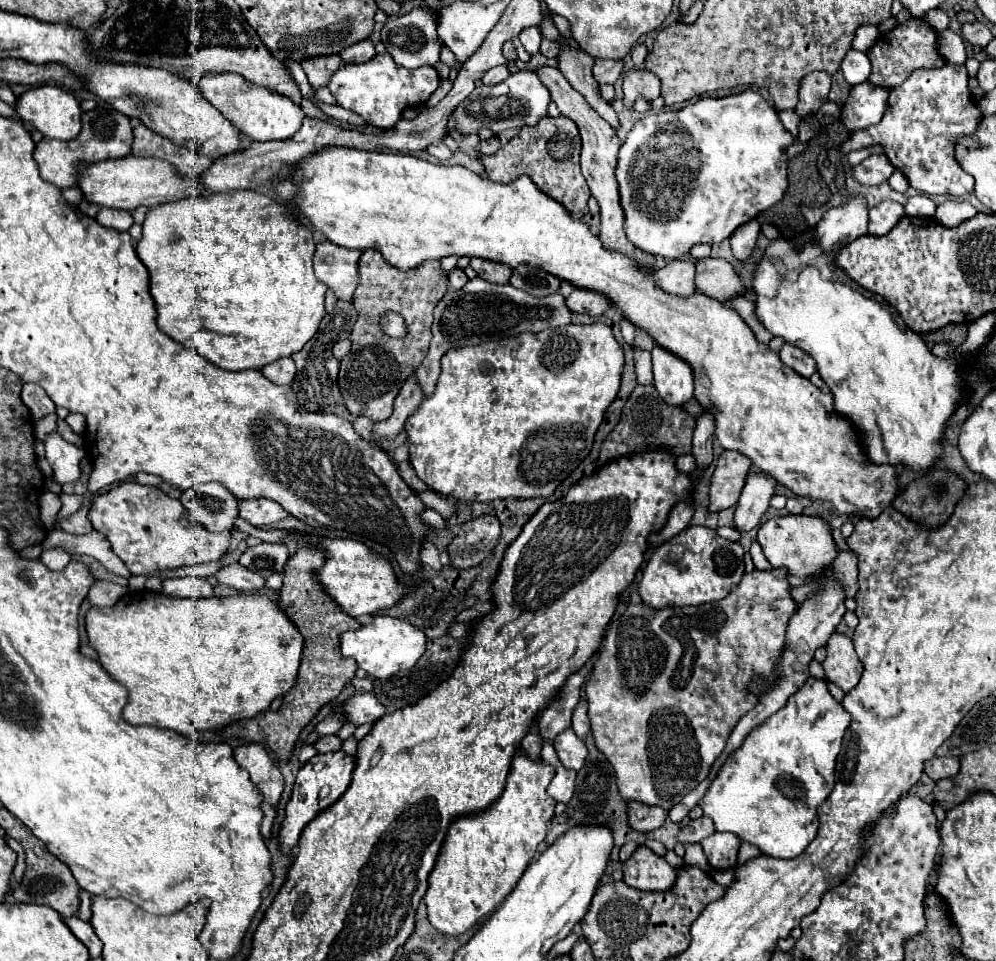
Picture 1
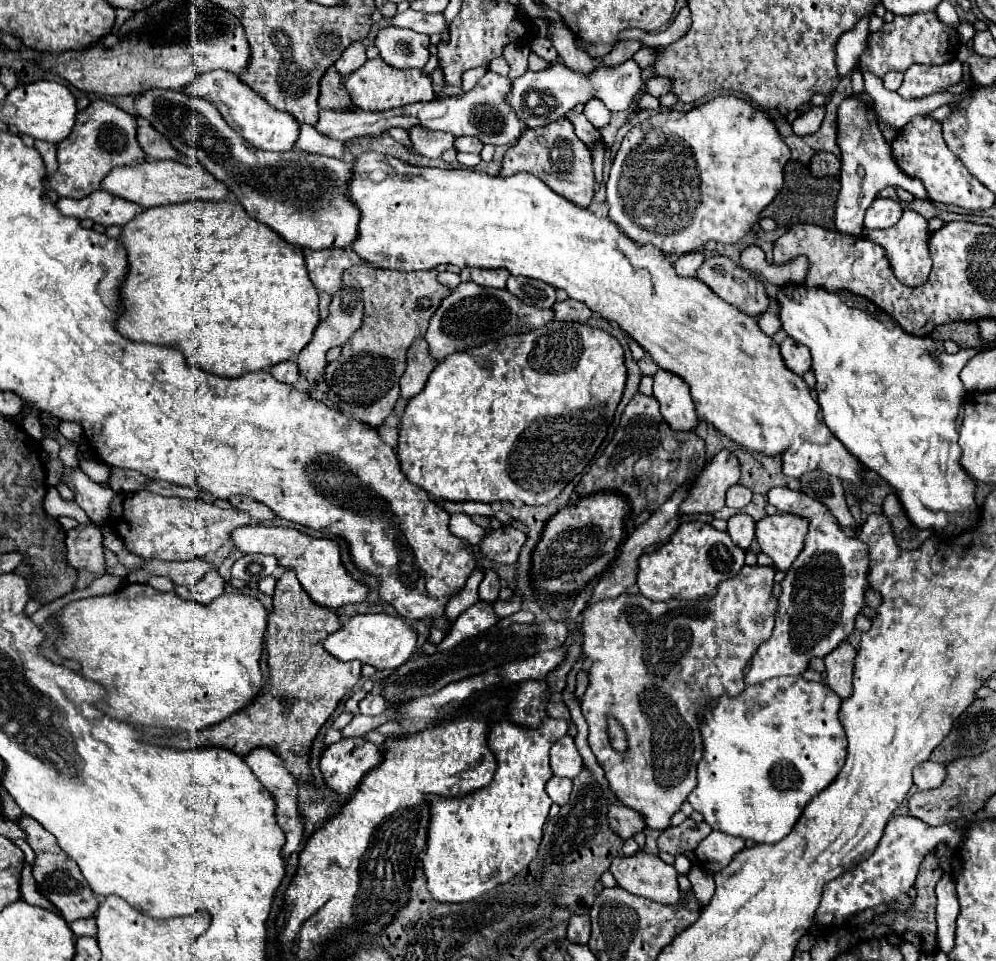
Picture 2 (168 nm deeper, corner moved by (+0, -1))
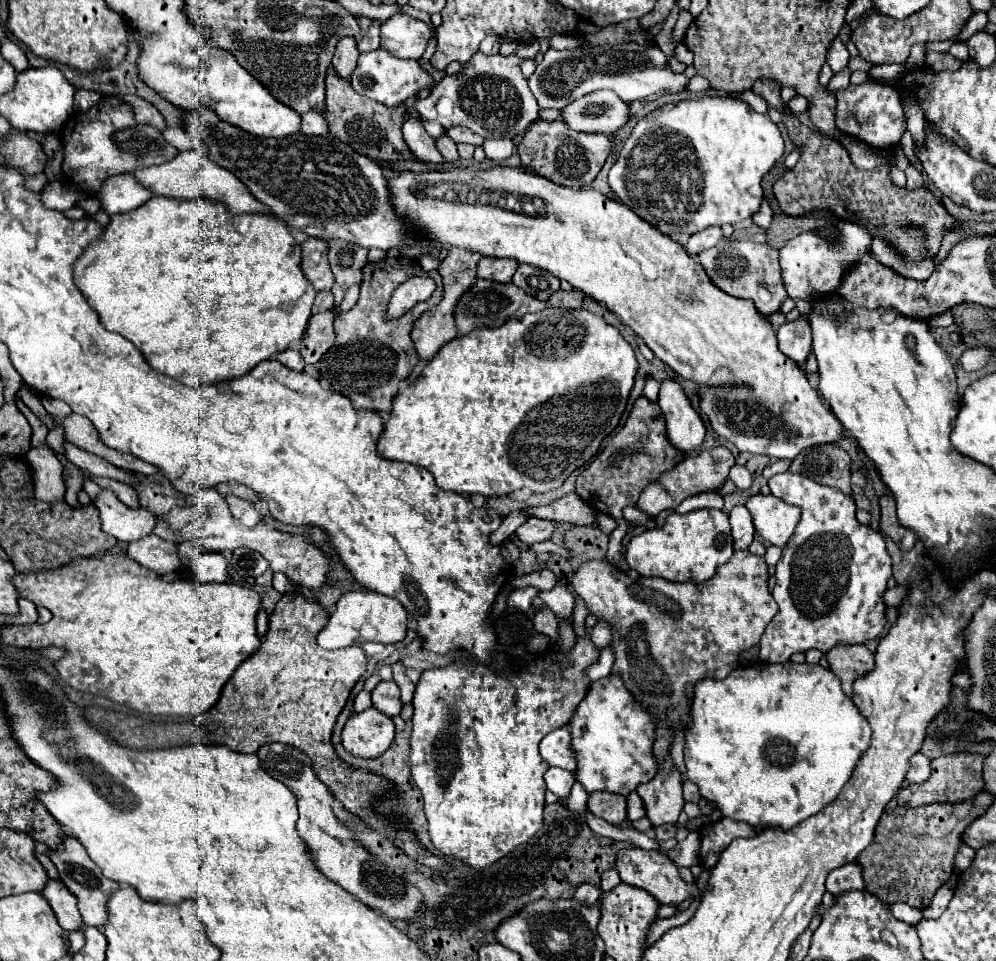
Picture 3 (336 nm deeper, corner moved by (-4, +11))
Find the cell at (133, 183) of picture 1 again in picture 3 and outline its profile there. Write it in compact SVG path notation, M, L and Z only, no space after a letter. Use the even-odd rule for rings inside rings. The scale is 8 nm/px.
M193 148L193 150L179 152L173 160L167 160L167 162L157 164L157 166L137 168L133 172L133 176L139 184L143 184L147 190L151 190L157 196L173 196L173 198L183 198L183 200L209 198L209 200L225 202L233 214L267 212L263 208L263 204L255 202L255 198L247 192L247 186L235 174L231 174L225 168L211 162L203 148Z

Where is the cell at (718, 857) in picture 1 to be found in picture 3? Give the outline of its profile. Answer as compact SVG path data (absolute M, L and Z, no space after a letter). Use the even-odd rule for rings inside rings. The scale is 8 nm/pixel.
M719 820L713 824L707 824L699 830L701 836L701 862L707 868L713 868L719 862L719 854L731 844L735 838L751 838L755 832L749 824L739 824L735 820Z

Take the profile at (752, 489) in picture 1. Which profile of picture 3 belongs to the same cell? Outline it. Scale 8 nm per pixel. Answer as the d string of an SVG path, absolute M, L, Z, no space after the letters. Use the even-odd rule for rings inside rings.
M735 506L729 512L729 518L731 518L731 534L735 540L735 550L747 550L755 536L753 518L749 510L745 506Z

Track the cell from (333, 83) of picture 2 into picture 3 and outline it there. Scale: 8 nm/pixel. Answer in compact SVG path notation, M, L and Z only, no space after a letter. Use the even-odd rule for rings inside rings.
M335 68L327 70L327 102L325 102L325 112L327 120L331 124L331 134L339 138L341 142L349 144L357 152L363 152L365 156L371 156L375 160L397 160L397 158L409 158L411 152L401 136L401 126L405 122L405 108L387 108L371 98L359 96L349 80L341 78ZM357 120L357 122L353 122Z

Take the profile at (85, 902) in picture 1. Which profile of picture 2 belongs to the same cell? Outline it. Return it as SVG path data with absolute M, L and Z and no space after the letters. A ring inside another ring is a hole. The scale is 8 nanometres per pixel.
M95 918L89 920L77 920L69 924L75 936L95 936L97 934L97 926L95 926Z

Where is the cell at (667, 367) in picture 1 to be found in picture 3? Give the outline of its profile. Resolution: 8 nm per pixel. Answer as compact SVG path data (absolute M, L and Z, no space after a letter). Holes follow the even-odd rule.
M673 378L663 380L657 402L663 410L669 440L675 444L675 448L685 454L697 450L705 438L705 424L697 410L691 406L691 400L681 384Z

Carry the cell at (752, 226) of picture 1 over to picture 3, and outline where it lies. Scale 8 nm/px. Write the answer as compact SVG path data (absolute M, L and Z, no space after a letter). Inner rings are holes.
M841 220L838 225L839 234L843 236L841 240L837 240L837 244L829 246L825 244L823 238L811 234L811 232L803 232L799 236L795 236L793 240L789 240L781 252L779 252L779 264L781 264L781 272L783 272L783 282L785 282L785 290L791 298L801 298L811 302L813 296L819 294L829 294L829 292L837 292L839 288L839 280L841 280L841 272L845 270L845 266L849 262L859 262L859 256L870 250L871 234L867 232L865 226L849 220Z

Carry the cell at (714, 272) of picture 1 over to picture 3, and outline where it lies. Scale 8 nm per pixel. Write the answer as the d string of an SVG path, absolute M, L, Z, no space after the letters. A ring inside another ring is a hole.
M723 238L719 244L715 244L711 250L705 250L699 254L699 262L703 264L705 272L713 280L717 288L723 292L737 296L737 298L749 298L757 304L757 310L763 316L769 316L779 310L783 300L787 298L779 262L777 262L777 250L769 248L767 244L755 244L755 242L739 242L739 240L727 240Z

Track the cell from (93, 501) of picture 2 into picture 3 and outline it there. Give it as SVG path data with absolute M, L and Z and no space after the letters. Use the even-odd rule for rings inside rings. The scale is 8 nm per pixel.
M101 488L101 492L95 496L91 504L99 510L103 532L115 536L117 540L131 542L153 532L155 526L153 514L145 508L139 510L127 508L109 488Z

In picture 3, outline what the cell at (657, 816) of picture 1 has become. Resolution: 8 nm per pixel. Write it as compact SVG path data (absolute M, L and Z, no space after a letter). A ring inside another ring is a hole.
M611 792L589 794L587 808L591 814L607 820L609 824L621 824L627 820L627 806L621 794L611 794Z

